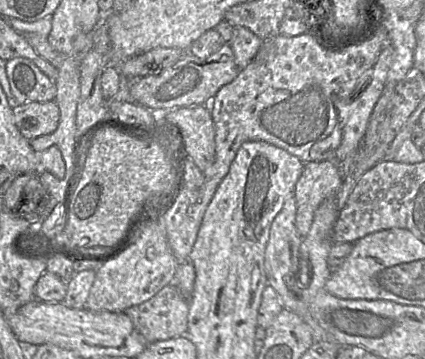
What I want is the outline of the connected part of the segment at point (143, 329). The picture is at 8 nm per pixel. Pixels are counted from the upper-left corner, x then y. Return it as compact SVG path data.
M173 283L163 287L149 300L124 311L131 319L134 328L148 343L181 336L188 328L189 304L186 297Z

